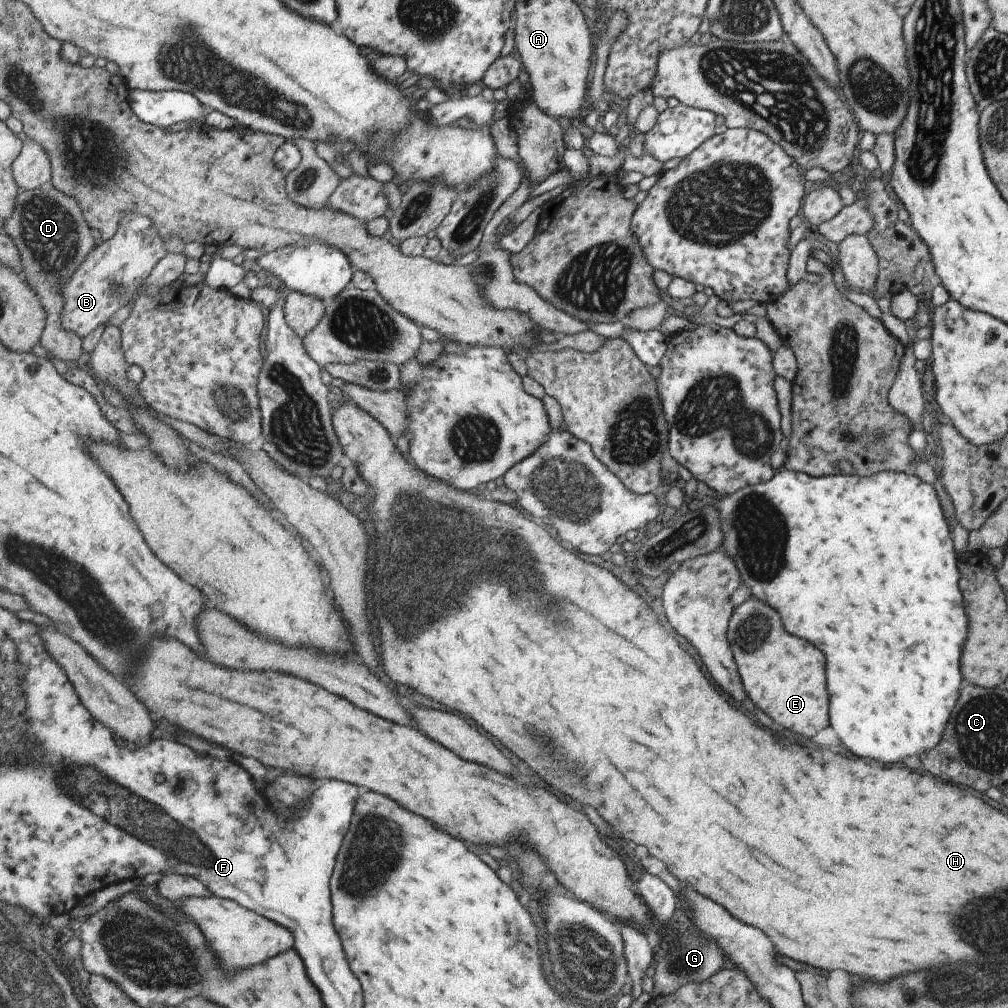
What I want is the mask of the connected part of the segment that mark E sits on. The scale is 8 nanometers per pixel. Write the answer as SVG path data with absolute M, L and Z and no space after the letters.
M750 596L732 610L726 641L749 700L779 726L801 736L815 736L828 724L825 658L817 648L789 636L783 628L775 610Z

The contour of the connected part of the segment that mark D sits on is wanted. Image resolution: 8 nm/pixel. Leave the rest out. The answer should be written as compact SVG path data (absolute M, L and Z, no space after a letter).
M49 181L40 189L21 191L17 197L16 211L4 226L5 232L13 237L19 247L26 279L48 312L42 347L59 366L63 362L79 360L83 356L83 340L77 333L64 329L63 314L64 286L98 244L85 220L84 210L75 198L68 197Z

